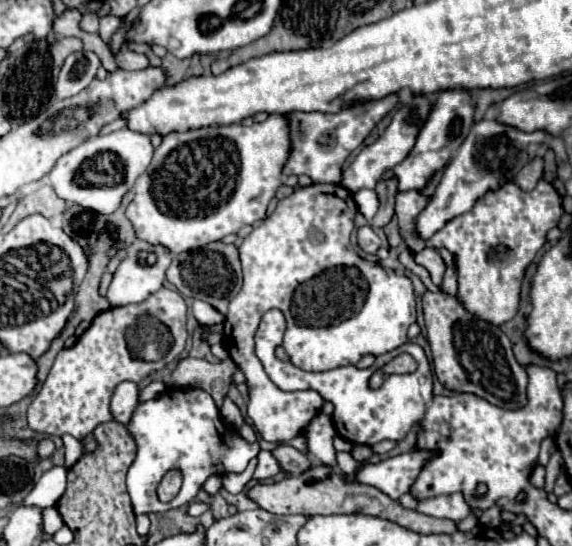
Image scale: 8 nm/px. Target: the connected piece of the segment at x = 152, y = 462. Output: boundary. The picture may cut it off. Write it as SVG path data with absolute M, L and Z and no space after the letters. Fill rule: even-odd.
M172 388L160 398L142 402L128 422L128 430L138 444L136 460L132 462L126 476L128 494L132 498L132 508L136 514L180 508L182 504L194 500L194 496L210 476L244 472L248 462L260 452L258 442L248 444L234 430L226 428L212 396L200 388ZM172 468L178 468L182 472L184 484L180 494L172 502L162 504L156 496L156 488L162 476Z

